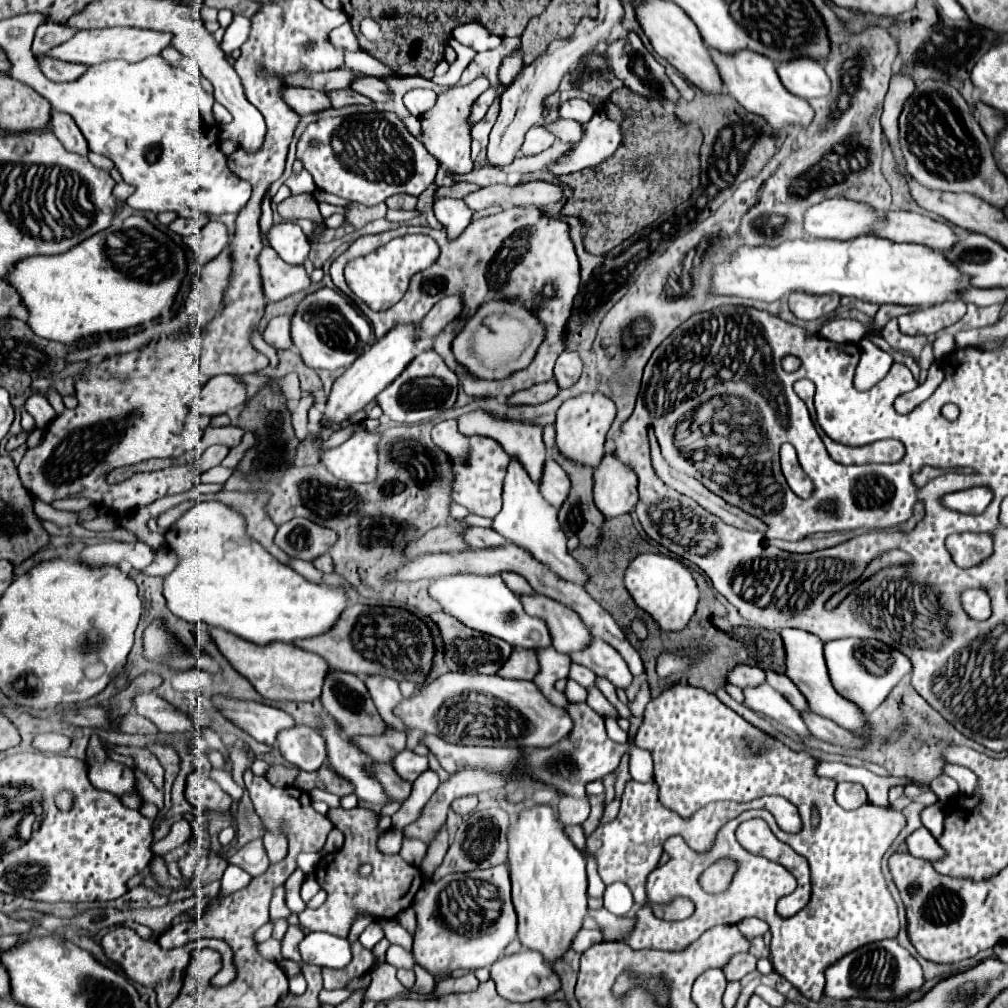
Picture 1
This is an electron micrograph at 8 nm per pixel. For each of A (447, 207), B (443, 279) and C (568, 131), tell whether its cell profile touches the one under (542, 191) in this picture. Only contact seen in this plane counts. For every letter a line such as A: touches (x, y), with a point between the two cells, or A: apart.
A: touches (468, 205)
B: touches (521, 205)
C: apart

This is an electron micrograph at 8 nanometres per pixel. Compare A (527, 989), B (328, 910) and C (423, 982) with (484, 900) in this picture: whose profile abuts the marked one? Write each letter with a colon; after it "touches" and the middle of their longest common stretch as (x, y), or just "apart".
A: touches (495, 960)
B: touches (416, 893)
C: touches (425, 969)

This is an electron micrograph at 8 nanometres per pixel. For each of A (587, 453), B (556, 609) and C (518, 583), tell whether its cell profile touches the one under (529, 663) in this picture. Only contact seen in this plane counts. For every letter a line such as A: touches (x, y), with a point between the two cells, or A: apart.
A: apart
B: apart
C: apart

